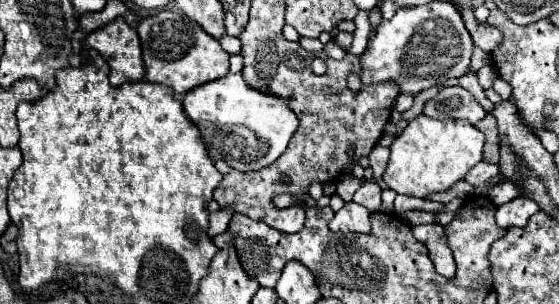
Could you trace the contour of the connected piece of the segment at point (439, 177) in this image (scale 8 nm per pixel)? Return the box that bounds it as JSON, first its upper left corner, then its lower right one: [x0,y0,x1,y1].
[383,114,485,198]

